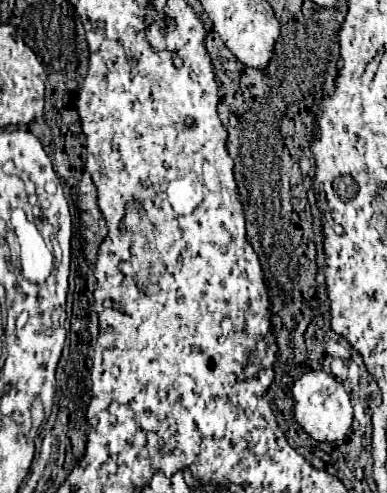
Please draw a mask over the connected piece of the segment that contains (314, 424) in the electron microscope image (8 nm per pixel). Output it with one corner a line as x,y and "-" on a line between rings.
310,371
304,373
298,381
294,381
292,393
296,399
296,421
310,437
314,437
316,441
340,441
346,437
352,426
352,403
350,393
344,389
340,381
336,381
330,373

